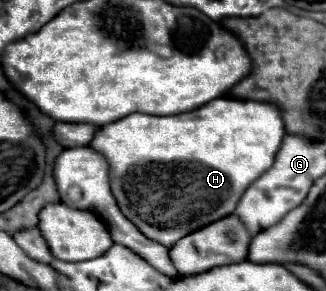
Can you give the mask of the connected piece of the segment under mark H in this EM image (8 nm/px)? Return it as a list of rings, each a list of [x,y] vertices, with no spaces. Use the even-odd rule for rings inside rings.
[[[224,96],[178,116],[130,114],[102,126],[90,146],[102,152],[110,162],[112,192],[122,214],[134,222],[144,236],[164,246],[172,246],[182,236],[232,214],[244,190],[272,168],[284,136],[286,128],[278,104]]]

